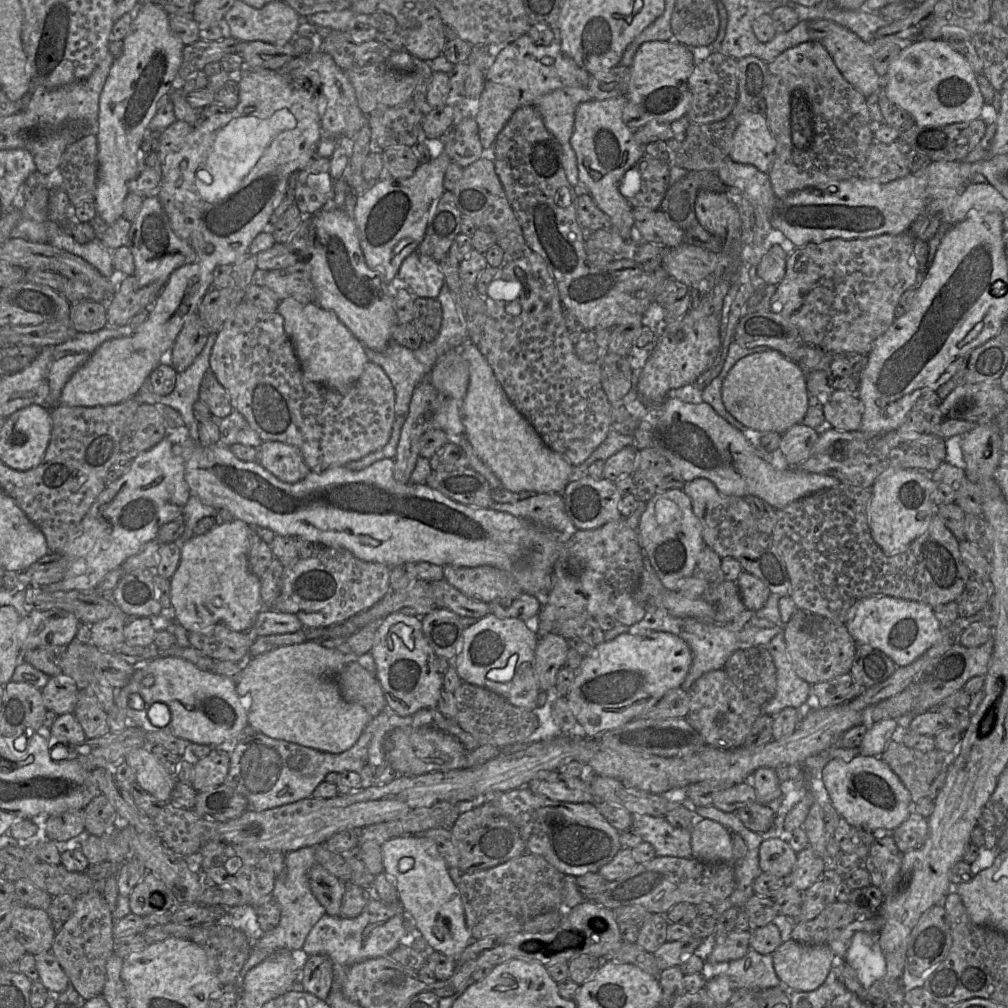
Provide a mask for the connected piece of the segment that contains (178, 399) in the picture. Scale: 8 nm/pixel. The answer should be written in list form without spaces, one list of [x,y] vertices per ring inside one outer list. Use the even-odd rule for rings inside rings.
[[[209,334],[201,353],[184,371],[177,373],[175,387],[170,394],[154,393],[147,378],[135,396],[140,404],[164,404],[178,411],[187,429],[188,438],[195,443],[198,442],[198,422],[193,415],[192,407],[199,399],[201,380],[209,370],[209,360],[216,334]]]

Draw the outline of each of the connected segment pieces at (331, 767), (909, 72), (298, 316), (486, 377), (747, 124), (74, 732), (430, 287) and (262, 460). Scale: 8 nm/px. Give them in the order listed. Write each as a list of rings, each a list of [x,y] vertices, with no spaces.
[[[370,720],[370,722],[368,723],[366,728],[363,730],[362,734],[360,735],[359,739],[356,741],[356,743],[348,750],[346,750],[342,753],[338,753],[338,754],[333,754],[333,753],[329,753],[329,752],[322,752],[322,751],[318,751],[316,749],[301,746],[299,744],[295,744],[295,743],[288,742],[285,740],[278,740],[278,739],[270,738],[270,737],[265,736],[261,733],[257,733],[257,731],[249,724],[246,725],[246,727],[241,731],[241,733],[239,734],[238,737],[239,737],[239,741],[234,740],[231,744],[228,744],[227,747],[225,747],[225,748],[213,748],[213,749],[222,749],[222,750],[229,752],[229,754],[230,754],[229,771],[228,771],[228,774],[226,776],[225,781],[224,781],[224,784],[226,786],[232,788],[234,791],[240,793],[241,795],[243,795],[247,799],[248,810],[260,812],[260,811],[264,811],[264,810],[277,808],[277,807],[280,807],[283,805],[295,803],[295,802],[300,801],[302,799],[310,798],[312,796],[314,789],[320,783],[322,783],[324,781],[326,775],[330,772],[336,772],[338,774],[340,774],[344,771],[353,771],[353,772],[361,773],[363,768],[366,766],[367,760],[368,760],[368,748],[369,748],[369,744],[370,744],[370,741],[372,738],[372,724],[371,724],[371,720]]]
[[[916,38],[901,45],[901,52],[891,62],[883,86],[889,100],[909,113],[917,126],[944,126],[960,122],[972,122],[980,118],[984,104],[977,74],[967,59],[942,39]]]
[[[282,300],[278,303],[276,312],[284,319],[284,330],[291,341],[303,375],[340,394],[347,393],[369,362],[365,346],[334,312],[320,307],[316,302],[301,304],[295,300]]]
[[[465,342],[460,354],[469,365],[469,384],[461,408],[464,437],[475,454],[508,491],[562,493],[570,481],[573,466],[544,443],[531,423],[511,403],[476,345]]]
[[[757,112],[740,115],[729,156],[733,161],[769,173],[774,162],[775,148],[776,141],[766,116]]]
[[[73,713],[58,716],[50,729],[48,746],[55,761],[71,760],[77,757],[77,750],[87,738],[81,724]]]
[[[414,251],[402,262],[397,278],[414,297],[437,299],[445,284],[439,262]]]
[[[263,441],[257,462],[285,483],[299,482],[311,472],[297,447],[279,441]]]

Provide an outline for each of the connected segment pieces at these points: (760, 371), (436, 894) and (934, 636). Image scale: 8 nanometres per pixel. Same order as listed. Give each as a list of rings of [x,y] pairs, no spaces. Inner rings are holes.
[[[773,349],[740,359],[725,377],[721,393],[726,410],[744,426],[762,434],[783,434],[800,424],[808,409],[805,371],[799,364]]]
[[[409,835],[391,838],[381,847],[384,871],[394,879],[400,902],[404,910],[414,917],[418,932],[426,939],[432,952],[444,953],[457,961],[472,942],[472,937],[466,924],[460,892],[435,843],[421,835]],[[403,857],[414,860],[413,867],[407,872],[399,870],[399,861]]]
[[[886,595],[868,596],[855,602],[849,609],[845,626],[857,645],[867,644],[884,652],[897,667],[911,664],[939,642],[943,630],[930,605]]]

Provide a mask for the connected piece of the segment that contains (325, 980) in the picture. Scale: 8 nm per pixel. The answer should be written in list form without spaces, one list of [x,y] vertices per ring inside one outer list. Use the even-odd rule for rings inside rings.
[[[316,954],[303,959],[301,989],[326,1000],[333,986],[333,963],[327,955]]]

